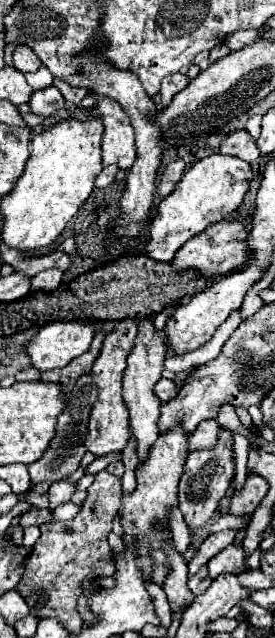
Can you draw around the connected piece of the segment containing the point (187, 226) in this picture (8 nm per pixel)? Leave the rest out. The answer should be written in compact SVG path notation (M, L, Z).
M212 154L190 168L184 178L178 182L176 190L166 196L160 206L158 214L150 224L150 236L146 240L146 254L160 262L170 262L176 250L188 242L188 238L200 234L208 224L224 220L230 212L234 212L246 194L246 186L250 184L250 164L236 158L236 156L222 156Z

